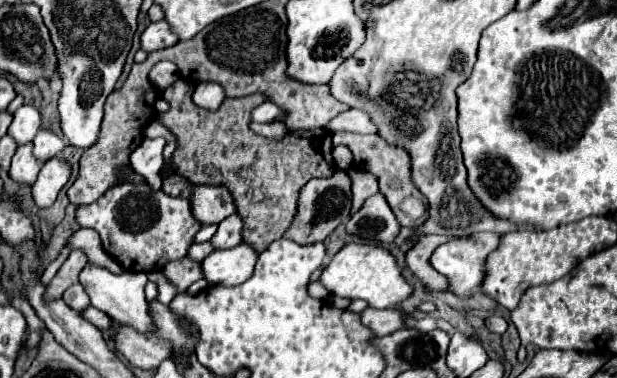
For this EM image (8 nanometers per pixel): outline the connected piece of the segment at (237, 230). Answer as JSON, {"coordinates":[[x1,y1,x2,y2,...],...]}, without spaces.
{"coordinates":[[238,214,228,216,218,224,218,232,210,240,214,248,234,248,242,242,242,220]]}

